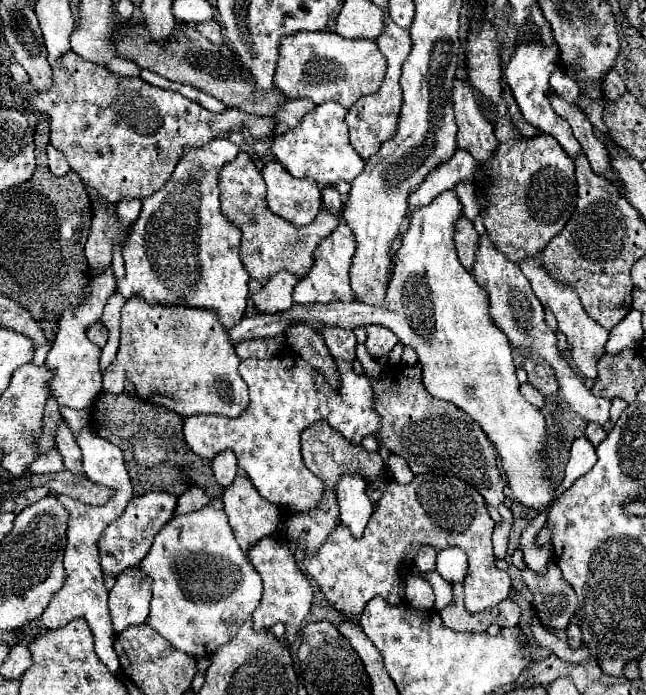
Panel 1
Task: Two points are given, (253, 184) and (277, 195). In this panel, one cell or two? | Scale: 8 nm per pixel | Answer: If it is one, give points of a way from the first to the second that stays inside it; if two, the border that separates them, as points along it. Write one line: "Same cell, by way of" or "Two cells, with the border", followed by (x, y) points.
Two cells, with the border (261, 169), (267, 188), (266, 202), (268, 208), (274, 214), (280, 216), (280, 218), (291, 222), (294, 226), (303, 226)

